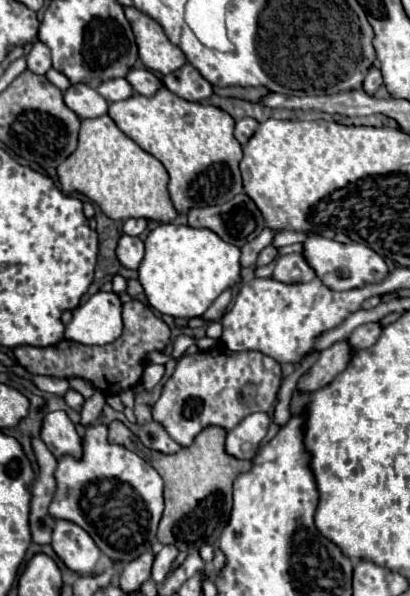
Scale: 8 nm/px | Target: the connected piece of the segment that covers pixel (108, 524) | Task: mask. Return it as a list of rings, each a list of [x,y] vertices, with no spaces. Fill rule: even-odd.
[[[107,425],[87,427],[79,459],[73,455],[59,457],[55,481],[57,489],[49,505],[53,519],[73,521],[83,527],[113,561],[129,563],[147,551],[147,531],[149,541],[153,541],[163,513],[163,481],[145,459],[109,443]]]

